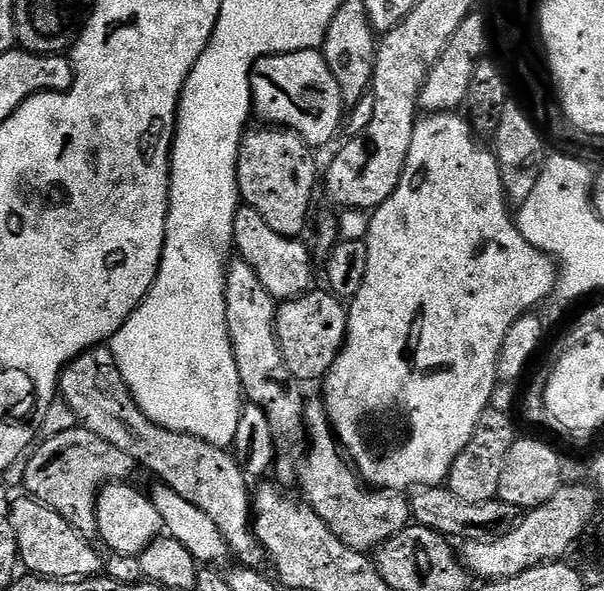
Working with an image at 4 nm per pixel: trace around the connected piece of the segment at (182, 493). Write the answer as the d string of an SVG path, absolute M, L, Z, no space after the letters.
M98 345L84 351L64 368L59 395L80 426L103 437L103 441L111 441L115 449L123 449L134 464L150 467L160 482L179 493L179 497L191 501L191 505L203 509L229 542L230 552L238 555L246 568L257 569L262 566L261 562L266 562L265 549L253 534L251 483L236 458L224 447L216 447L199 437L168 431L151 422L137 407L108 346Z

